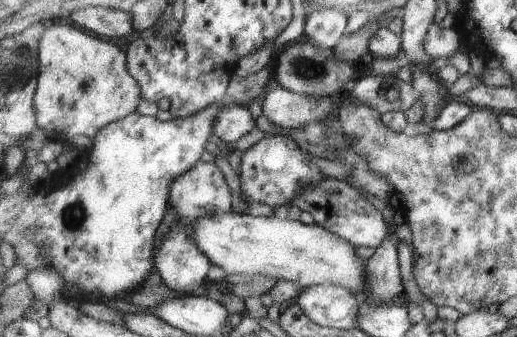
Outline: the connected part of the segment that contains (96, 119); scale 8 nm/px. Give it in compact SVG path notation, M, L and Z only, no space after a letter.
M69 21L49 23L40 40L39 64L38 125L52 141L82 135L95 140L104 128L137 112L145 99L140 82L130 73L127 52Z

